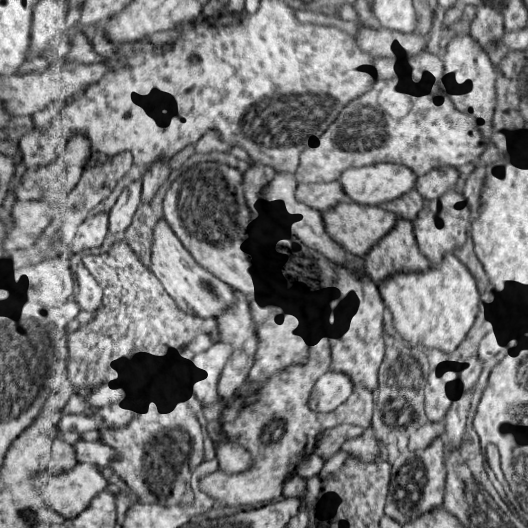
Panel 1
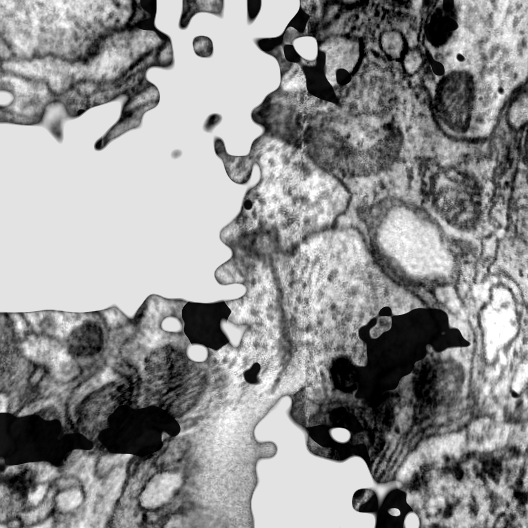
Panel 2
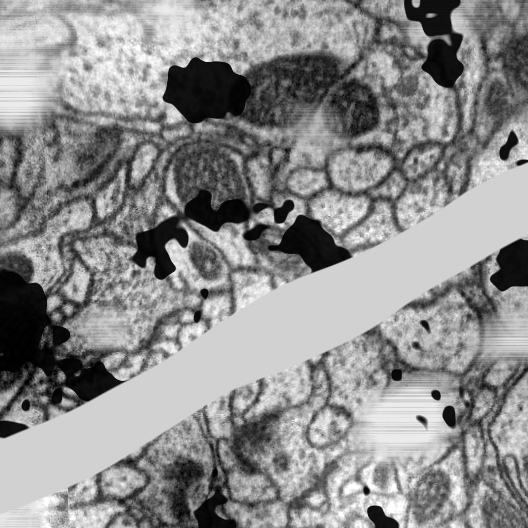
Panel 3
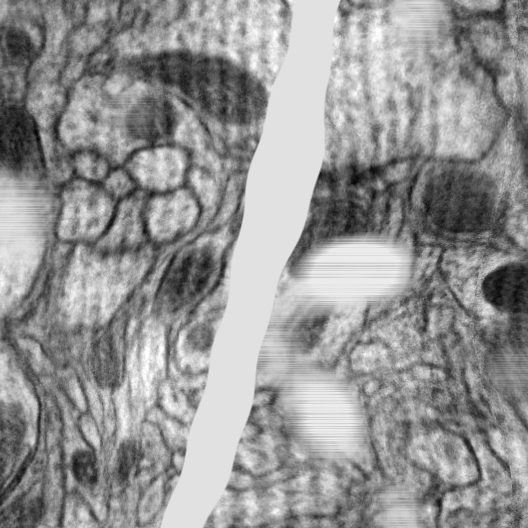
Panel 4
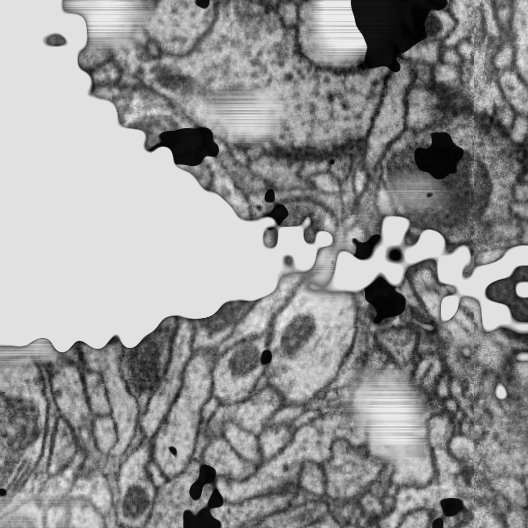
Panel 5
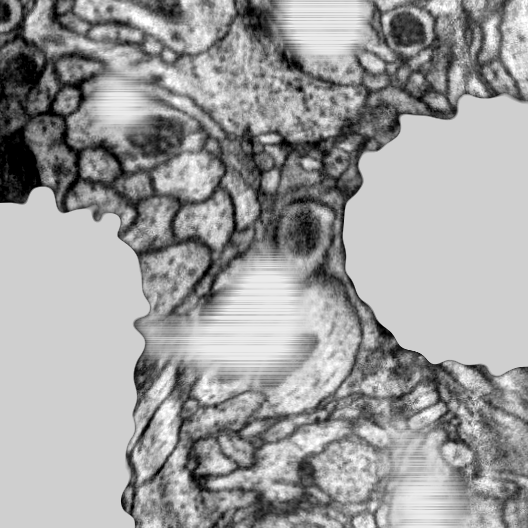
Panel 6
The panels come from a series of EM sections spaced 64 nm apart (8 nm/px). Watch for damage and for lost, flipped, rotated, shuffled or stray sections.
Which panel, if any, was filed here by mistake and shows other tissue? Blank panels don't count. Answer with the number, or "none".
2

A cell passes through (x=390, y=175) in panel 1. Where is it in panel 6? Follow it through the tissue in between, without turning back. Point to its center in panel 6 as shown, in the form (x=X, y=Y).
(x=194, y=177)

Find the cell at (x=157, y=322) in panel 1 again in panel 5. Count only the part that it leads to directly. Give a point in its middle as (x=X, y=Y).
(x=400, y=344)

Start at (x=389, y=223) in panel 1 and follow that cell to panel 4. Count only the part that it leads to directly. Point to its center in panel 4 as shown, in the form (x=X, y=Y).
(x=172, y=215)

